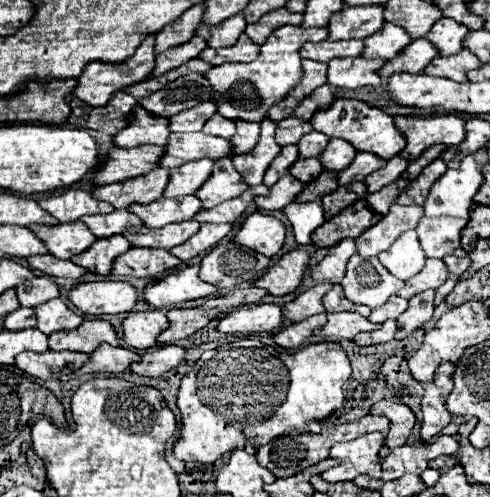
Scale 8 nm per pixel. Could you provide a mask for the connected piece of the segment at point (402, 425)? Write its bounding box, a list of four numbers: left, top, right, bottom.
[371,401,415,459]

